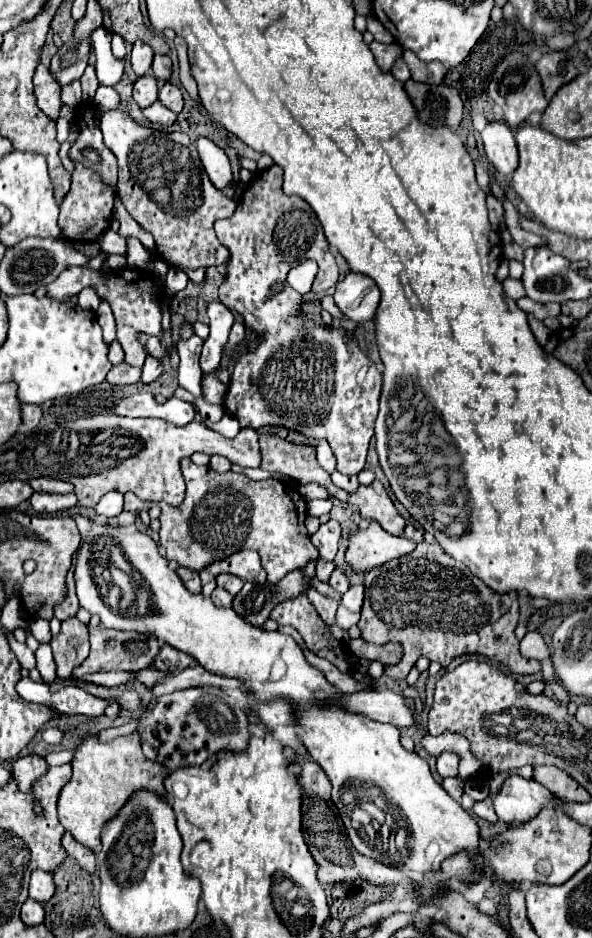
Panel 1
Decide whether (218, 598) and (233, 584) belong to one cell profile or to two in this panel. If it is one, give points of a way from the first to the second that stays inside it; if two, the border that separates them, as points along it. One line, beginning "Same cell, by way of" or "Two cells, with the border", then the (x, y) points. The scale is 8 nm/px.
Two cells, with the border (217, 587), (227, 590), (234, 597)

